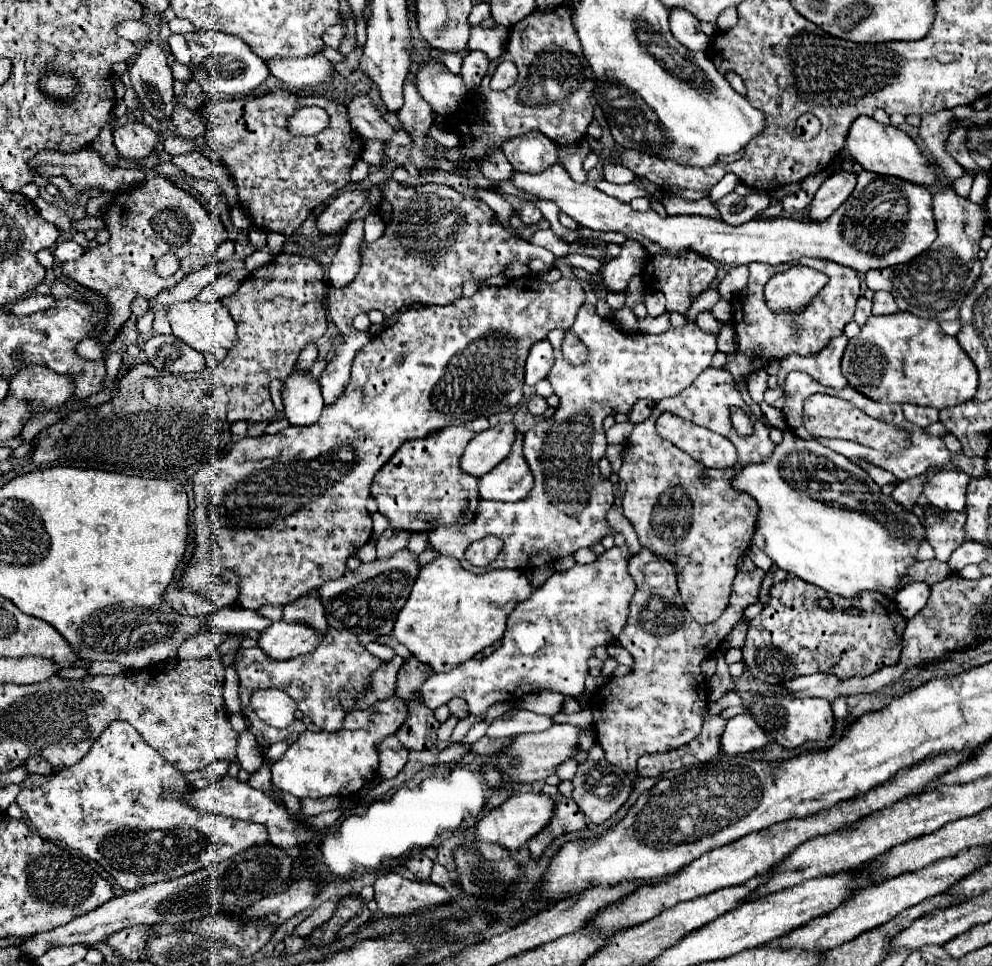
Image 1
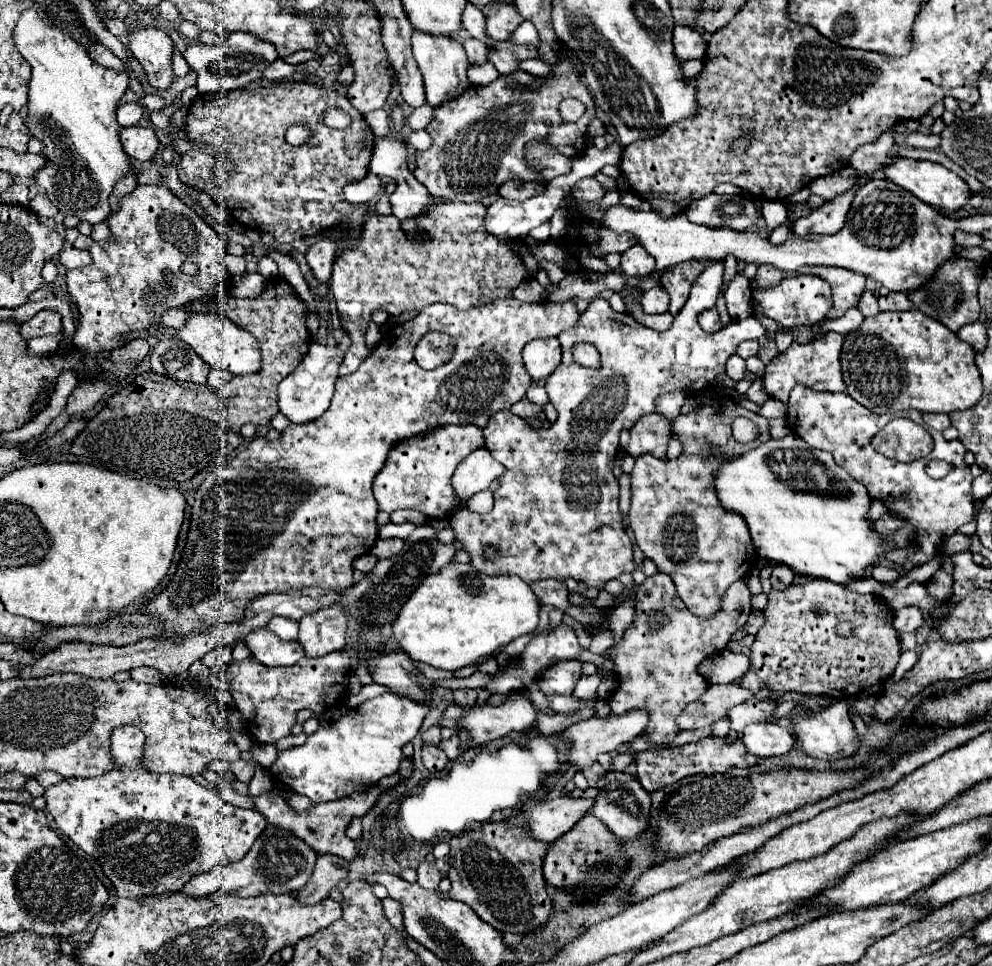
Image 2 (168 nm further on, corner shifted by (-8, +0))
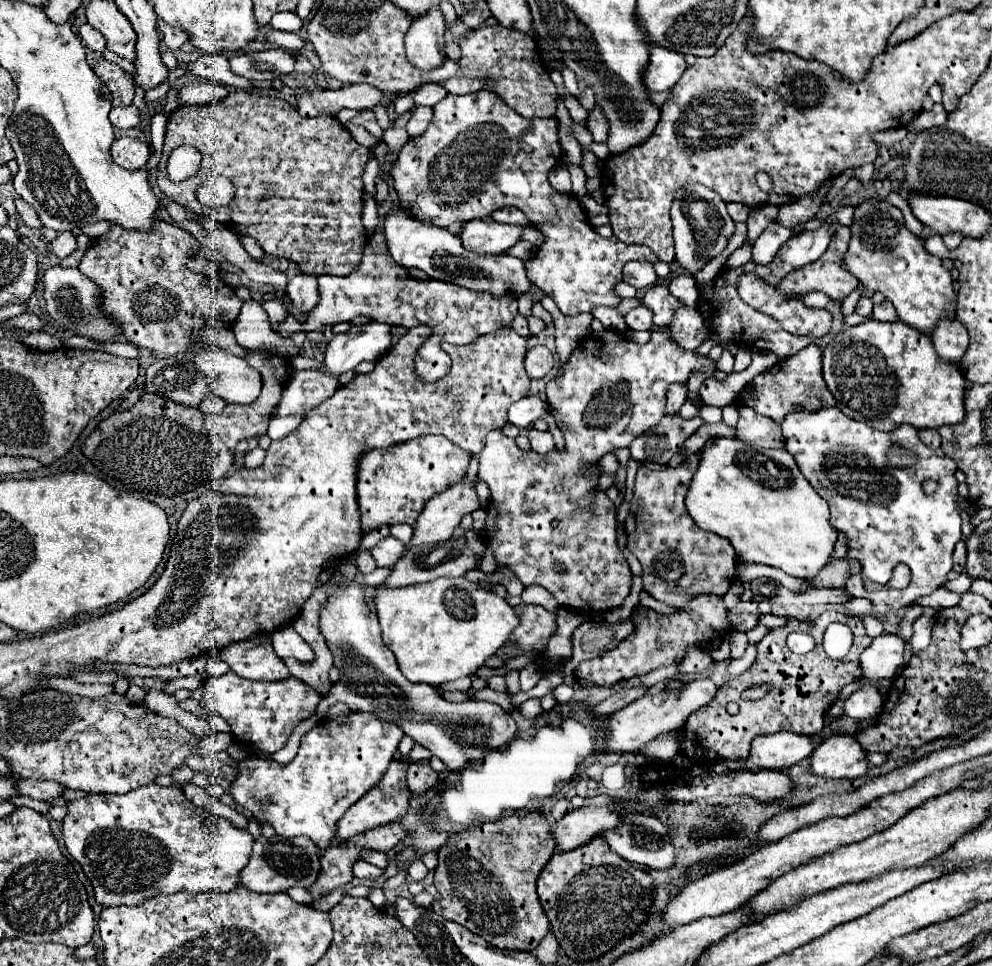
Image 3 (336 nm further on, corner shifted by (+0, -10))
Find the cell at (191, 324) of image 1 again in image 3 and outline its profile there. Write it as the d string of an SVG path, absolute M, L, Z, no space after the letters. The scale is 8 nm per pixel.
M207 347L193 351L193 365L213 383L213 391L227 403L253 403L261 391L261 375L241 357Z

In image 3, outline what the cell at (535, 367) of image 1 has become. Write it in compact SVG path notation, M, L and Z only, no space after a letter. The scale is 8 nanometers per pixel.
M533 347L525 353L525 371L531 379L543 379L553 367L553 355L547 347Z

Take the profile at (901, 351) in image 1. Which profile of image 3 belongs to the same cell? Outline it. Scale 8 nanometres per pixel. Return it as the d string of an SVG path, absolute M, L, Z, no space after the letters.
M871 319L855 327L845 327L823 349L823 377L829 391L837 399L837 407L851 419L871 423L873 429L887 431L891 423L909 423L917 429L937 429L965 419L965 377L961 375L961 369L937 355L929 335L915 331L911 325L901 321L881 323Z

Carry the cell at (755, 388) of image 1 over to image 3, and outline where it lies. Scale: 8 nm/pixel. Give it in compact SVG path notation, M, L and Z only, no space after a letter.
M745 405L739 407L737 439L741 439L751 447L763 449L781 449L785 443L779 423L755 413L751 407Z

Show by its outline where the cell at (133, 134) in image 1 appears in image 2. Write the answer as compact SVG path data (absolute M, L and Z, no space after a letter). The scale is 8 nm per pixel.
M125 127L121 131L121 143L129 157L139 161L149 161L159 149L159 139L151 127Z

